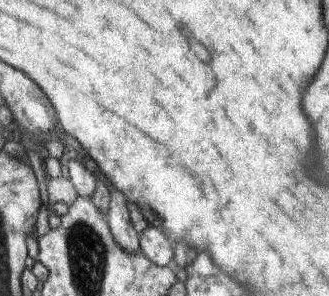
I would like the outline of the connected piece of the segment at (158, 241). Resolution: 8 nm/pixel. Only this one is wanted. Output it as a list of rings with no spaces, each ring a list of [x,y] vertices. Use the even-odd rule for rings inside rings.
[[[146,227],[140,234],[139,244],[144,256],[155,265],[168,267],[174,262],[174,244],[160,228]]]

